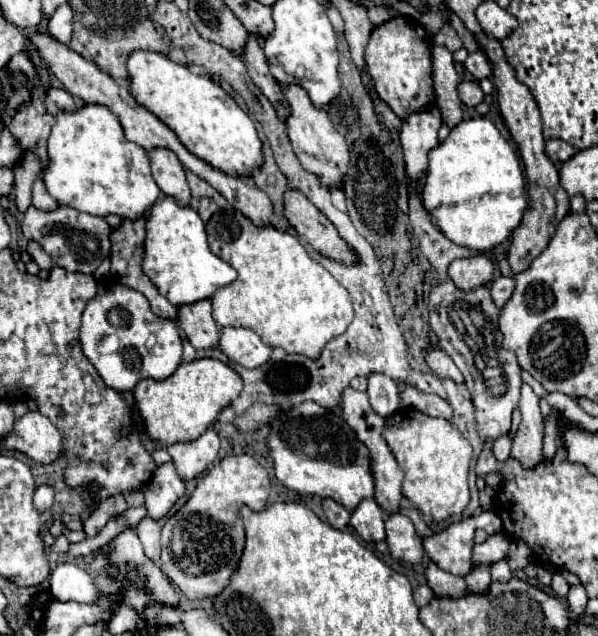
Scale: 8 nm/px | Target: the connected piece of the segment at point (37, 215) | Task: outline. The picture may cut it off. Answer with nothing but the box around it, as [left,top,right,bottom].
[21,205,111,273]

